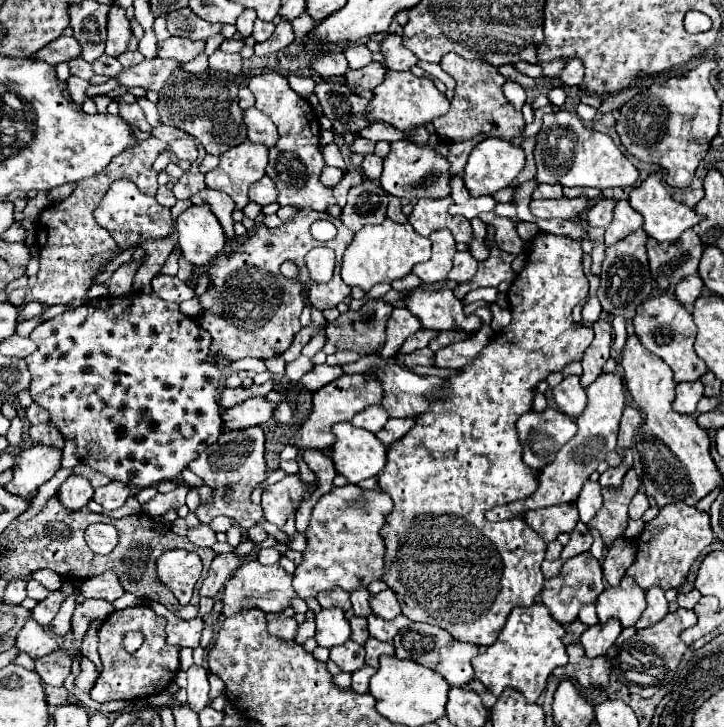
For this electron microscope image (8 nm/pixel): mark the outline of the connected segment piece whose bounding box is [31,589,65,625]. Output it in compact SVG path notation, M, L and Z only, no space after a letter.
M61 589L51 591L51 593L47 595L47 599L39 601L39 603L35 605L35 609L31 611L31 613L33 613L33 619L35 619L39 625L51 623L51 621L55 619L55 615L59 613L59 607L61 607L63 601L65 601L65 593L63 593Z

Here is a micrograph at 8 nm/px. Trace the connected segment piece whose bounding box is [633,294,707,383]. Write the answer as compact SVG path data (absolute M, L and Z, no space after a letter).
M660 294L641 303L637 307L633 325L635 325L635 333L641 339L643 347L653 351L655 355L659 355L671 367L675 383L693 382L701 379L707 373L706 364L701 363L701 359L697 359L693 346L695 343L693 316L675 297Z

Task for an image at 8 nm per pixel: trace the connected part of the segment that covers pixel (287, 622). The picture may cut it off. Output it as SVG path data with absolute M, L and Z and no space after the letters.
M277 619L277 621L271 621L269 625L267 625L267 629L269 629L269 633L271 635L275 635L275 637L279 637L279 639L289 639L289 641L293 641L295 639L295 635L297 635L297 621L295 619Z

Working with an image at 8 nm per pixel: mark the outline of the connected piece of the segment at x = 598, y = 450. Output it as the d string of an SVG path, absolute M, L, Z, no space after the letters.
M601 373L587 389L587 407L585 411L577 417L577 427L579 431L571 441L567 441L553 463L545 465L539 471L539 487L533 495L513 501L505 505L503 509L491 509L487 513L489 521L505 521L521 515L525 509L537 509L537 507L549 507L549 505L563 505L563 503L573 503L579 497L579 491L583 485L589 481L591 473L597 471L597 465L605 459L609 451L615 451L617 443L617 429L621 421L621 413L625 407L625 395L623 395L623 379L615 373Z

